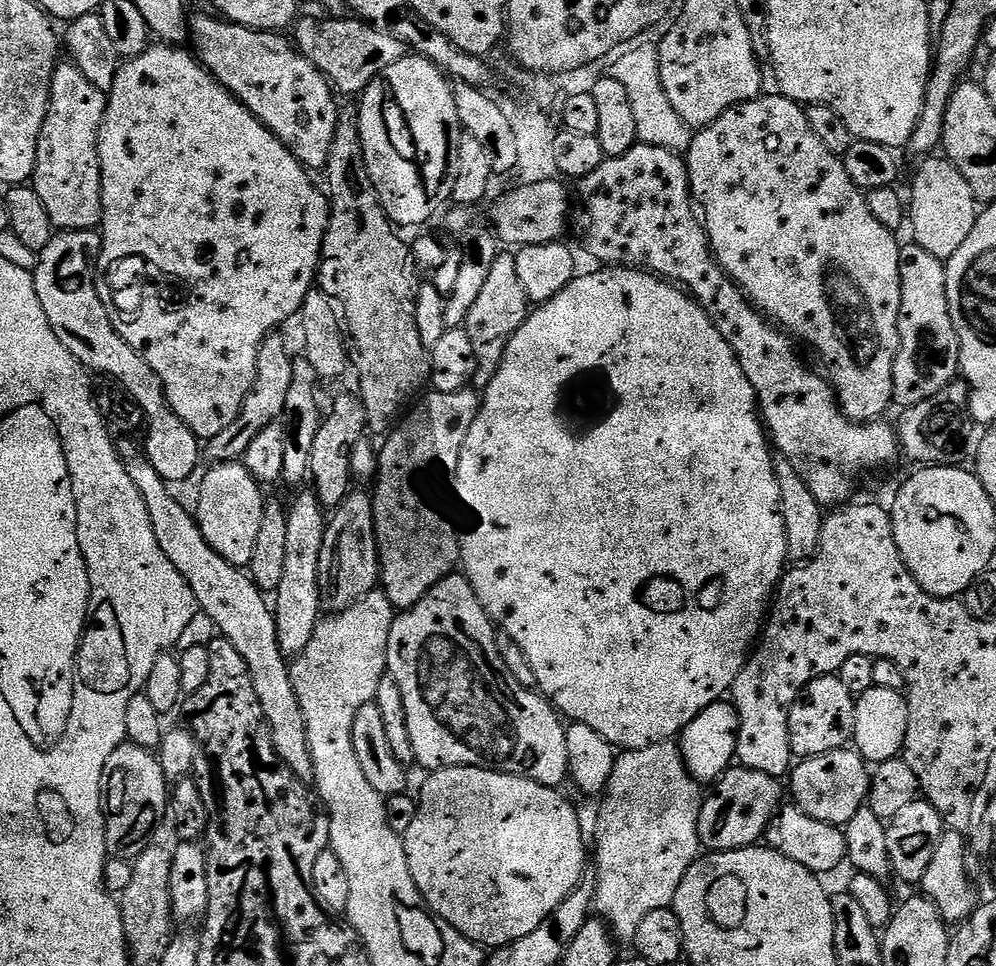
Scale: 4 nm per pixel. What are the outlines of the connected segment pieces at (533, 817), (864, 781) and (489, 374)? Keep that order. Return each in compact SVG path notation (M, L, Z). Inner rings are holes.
M441 768L429 776L432 777L425 782L424 789L418 795L414 822L402 837L410 874L427 902L429 912L433 916L442 917L447 924L454 926L454 930L488 950L518 942L518 938L526 938L526 934L538 930L538 926L542 926L542 922L546 922L546 918L550 918L550 914L554 914L554 910L558 910L564 899L585 879L584 832L580 829L580 816L575 806L563 796L563 791L530 782L530 778L512 776L508 772L494 772L490 768Z
M847 747L801 759L790 772L795 807L810 814L810 818L818 818L818 822L837 826L850 822L854 814L865 807L869 779L869 765L860 757L859 752Z
M501 251L494 258L494 266L490 266L490 275L486 277L482 291L478 293L474 307L470 309L470 314L462 325L466 334L470 334L470 342L474 342L476 369L472 384L480 390L487 388L494 374L498 374L505 344L524 324L530 311L528 295L526 290L522 290L522 282L518 278L515 255L511 251L508 252Z

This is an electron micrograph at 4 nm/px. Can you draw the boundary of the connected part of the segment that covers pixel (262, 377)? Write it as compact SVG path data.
M280 334L267 336L258 350L258 362L256 363L256 377L251 390L246 394L242 402L242 410L222 434L207 441L206 456L212 464L231 464L239 461L246 454L246 446L258 438L258 434L266 426L277 423L283 417L286 406L286 394L290 390L290 381L294 378L292 369L293 353L288 353L284 340Z

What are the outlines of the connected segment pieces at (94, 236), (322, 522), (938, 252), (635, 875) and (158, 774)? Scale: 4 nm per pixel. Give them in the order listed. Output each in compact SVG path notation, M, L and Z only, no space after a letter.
M57 231L49 244L40 253L40 260L34 267L38 302L42 302L42 310L46 310L46 318L50 318L50 326L54 334L58 334L58 342L74 354L79 364L83 364L89 373L101 372L121 384L137 406L144 411L148 441L143 451L150 466L158 470L163 480L176 486L179 480L188 480L196 472L202 460L201 441L192 433L190 426L174 414L168 405L162 382L154 370L134 349L127 344L114 330L110 322L110 314L106 314L106 306L102 306L100 292L96 289L97 275L94 261L100 255L102 236L99 231L86 232Z
M307 490L287 509L286 522L286 566L282 582L278 582L274 593L274 611L278 646L285 657L295 658L314 638L316 625L321 623L322 597L318 582L318 558L322 554L322 538L326 527L326 509L316 497L315 491Z
M924 158L919 161L916 177L912 180L912 200L910 196L906 204L906 216L910 221L910 228L912 224L911 239L915 244L922 250L934 254L934 258L947 262L961 248L962 242L966 242L970 230L974 230L974 222L978 215L978 201L972 192L970 182L966 182L966 178L962 178L962 174L955 168L951 160L947 158L932 159L936 158Z
M675 743L655 744L633 752L624 750L617 755L599 801L600 813L596 816L596 876L594 875L595 911L617 941L635 941L638 926L646 914L672 907L672 899L678 894L678 886L686 870L690 870L690 866L701 855L698 814L704 805L704 796L700 788L701 781L694 779L688 772Z
M125 742L110 754L104 767L103 791L112 797L106 800L106 842L109 857L133 861L144 853L148 835L170 808L170 781L164 776L155 751Z

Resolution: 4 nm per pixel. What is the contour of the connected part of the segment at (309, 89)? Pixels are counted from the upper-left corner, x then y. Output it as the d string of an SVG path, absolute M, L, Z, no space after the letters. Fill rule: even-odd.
M196 12L187 17L190 48L196 59L226 91L245 104L305 168L323 169L328 163L328 151L340 117L338 96L332 85L284 34L243 28L219 15L211 15Z

